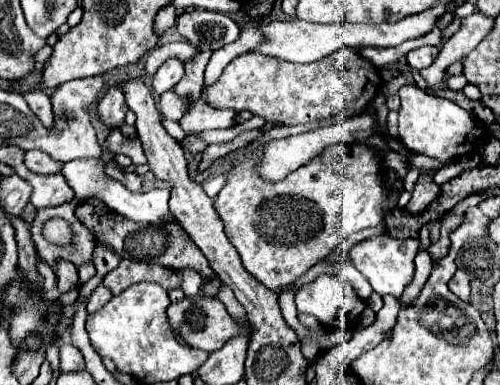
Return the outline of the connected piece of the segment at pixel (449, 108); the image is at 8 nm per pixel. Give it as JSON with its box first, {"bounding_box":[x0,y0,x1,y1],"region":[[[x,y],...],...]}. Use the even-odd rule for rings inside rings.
{"bounding_box":[399,84,477,162],"region":[[[415,84],[403,86],[399,90],[399,98],[399,136],[409,150],[429,158],[437,158],[441,162],[469,154],[469,134],[475,132],[477,120],[467,110],[447,98],[429,94]]]}

